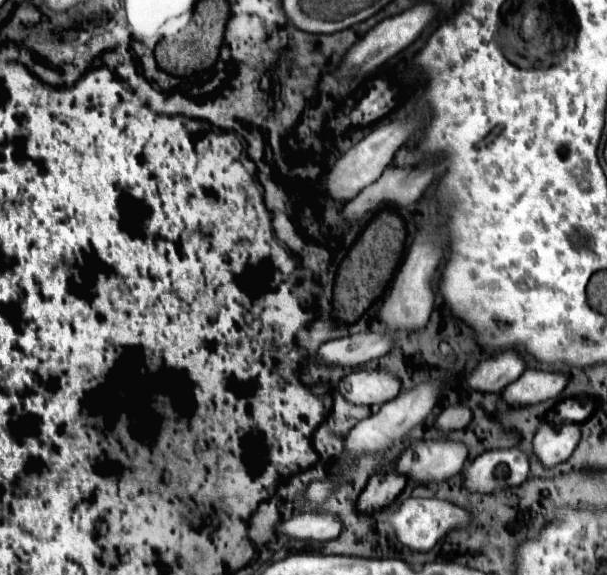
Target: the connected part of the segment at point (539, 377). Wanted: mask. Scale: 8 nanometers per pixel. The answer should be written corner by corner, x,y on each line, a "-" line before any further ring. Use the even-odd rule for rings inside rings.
526,369
514,383
510,383
502,397
510,407
528,407
544,403
546,399
554,399
562,393
566,387
566,375
562,373
550,373
550,371
538,371
538,369

